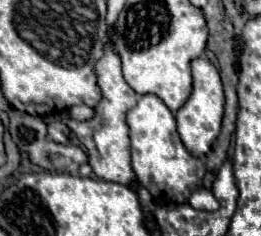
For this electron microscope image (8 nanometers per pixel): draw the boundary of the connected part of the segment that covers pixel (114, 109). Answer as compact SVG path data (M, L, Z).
M105 45L105 55L97 61L95 73L99 77L99 87L103 91L103 101L95 107L97 115L91 121L75 121L75 119L61 119L75 135L77 139L85 145L87 155L89 155L89 165L93 167L93 173L99 179L115 181L129 185L131 179L135 179L135 173L131 169L131 153L129 153L129 127L125 121L125 115L131 107L137 103L137 93L127 85L121 73L121 59L119 55L113 53L113 45Z

